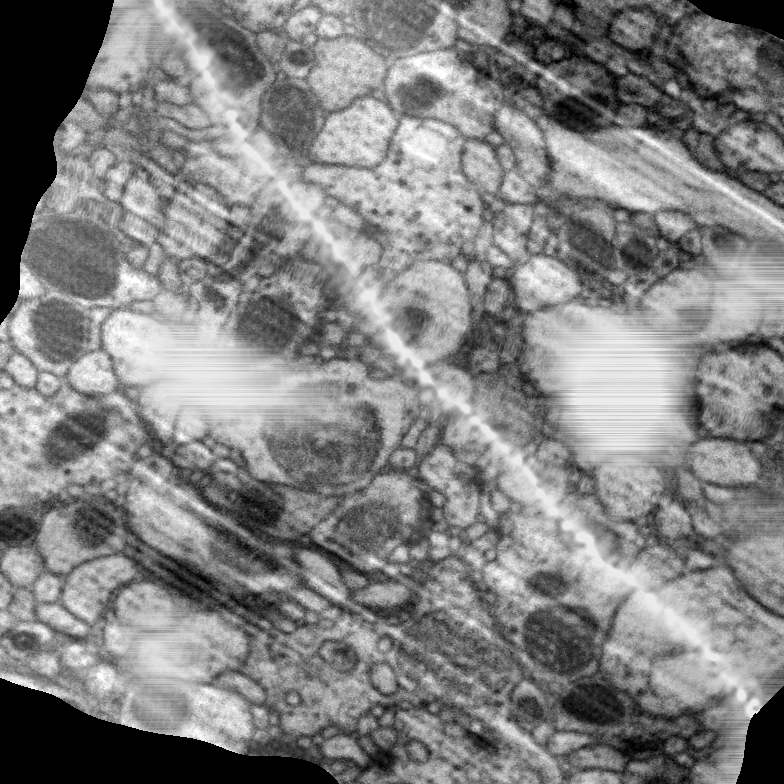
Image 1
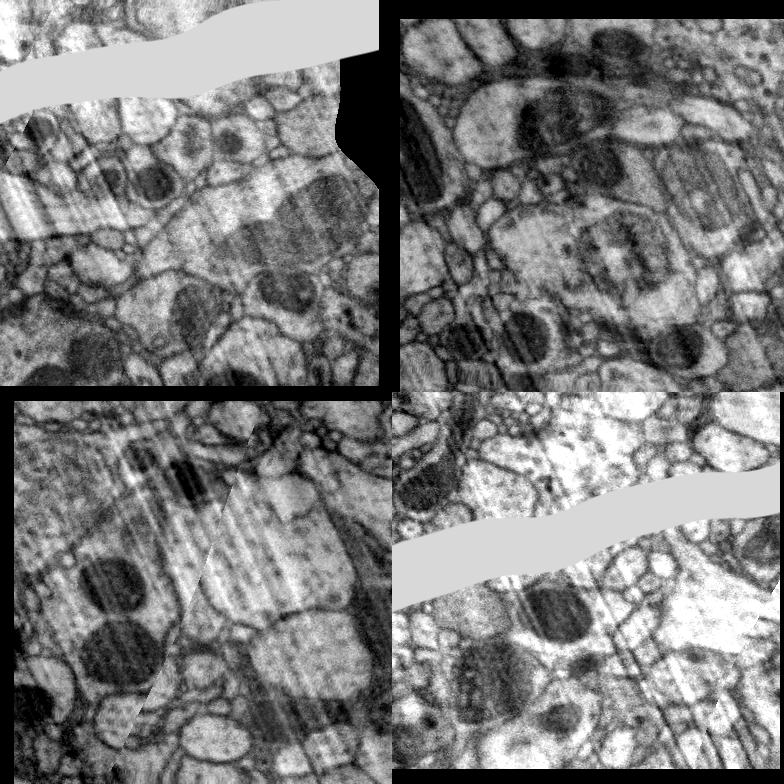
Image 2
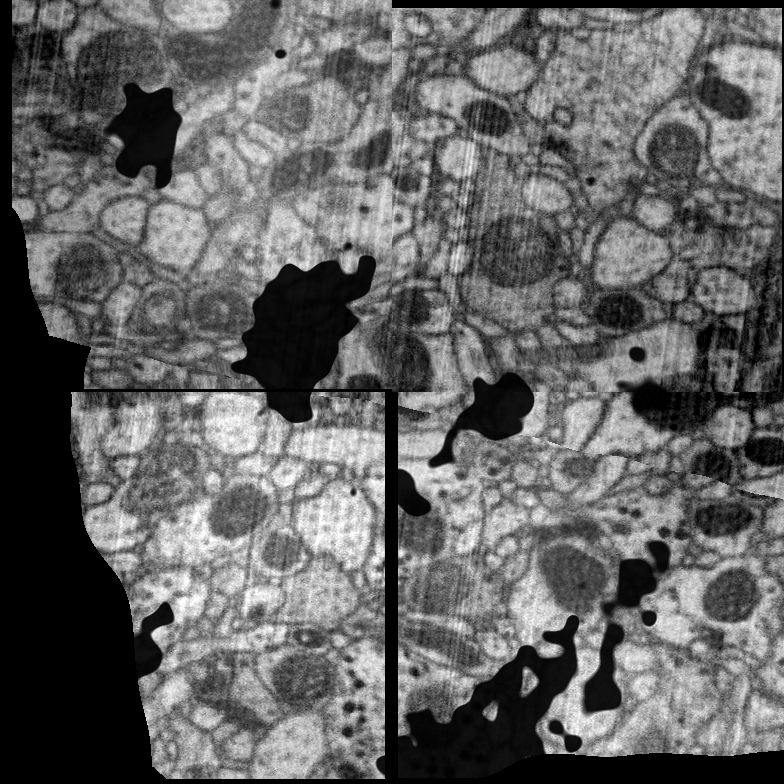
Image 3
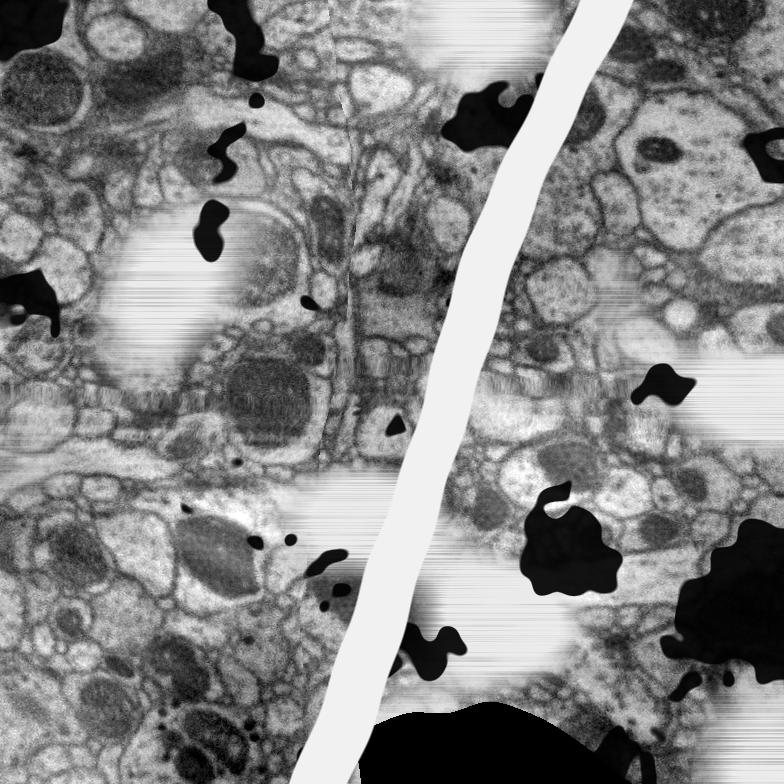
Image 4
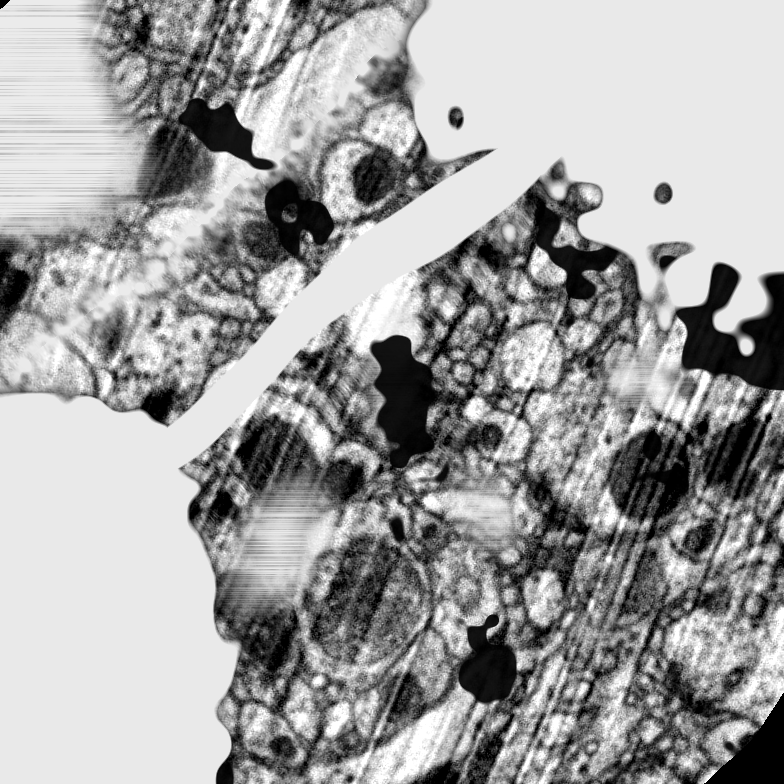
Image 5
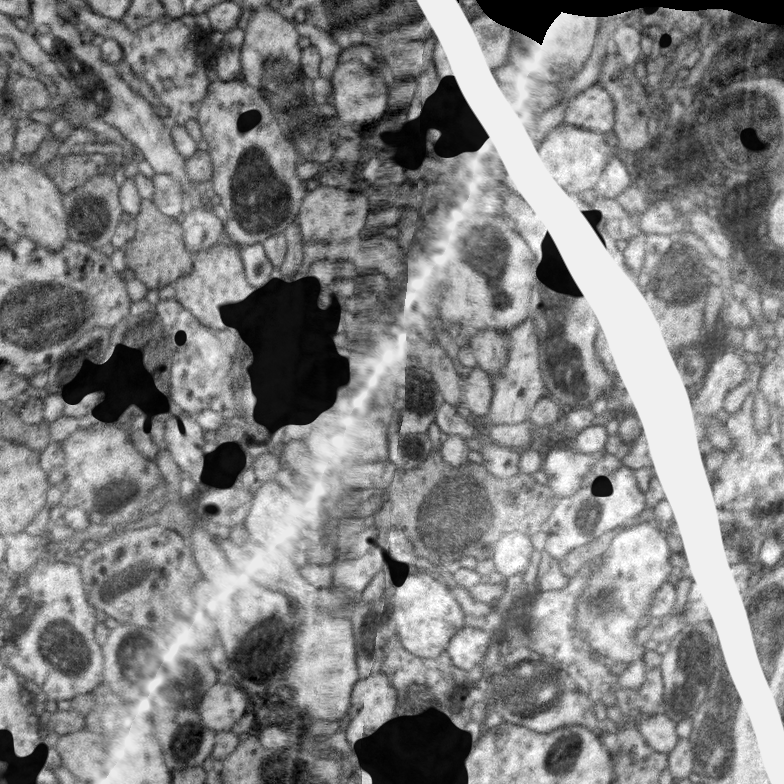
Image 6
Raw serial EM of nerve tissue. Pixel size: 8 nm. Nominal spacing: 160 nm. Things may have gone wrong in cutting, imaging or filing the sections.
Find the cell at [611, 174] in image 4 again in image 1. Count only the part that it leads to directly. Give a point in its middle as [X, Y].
[652, 566]

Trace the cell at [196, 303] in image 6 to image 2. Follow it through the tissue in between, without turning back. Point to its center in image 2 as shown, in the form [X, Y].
[503, 501]

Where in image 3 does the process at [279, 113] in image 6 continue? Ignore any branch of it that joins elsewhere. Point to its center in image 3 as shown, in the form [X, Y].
[169, 477]

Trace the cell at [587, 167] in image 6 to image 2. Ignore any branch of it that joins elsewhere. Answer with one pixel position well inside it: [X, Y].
[416, 263]

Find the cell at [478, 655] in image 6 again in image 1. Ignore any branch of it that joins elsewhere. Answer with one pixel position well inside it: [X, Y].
[673, 518]

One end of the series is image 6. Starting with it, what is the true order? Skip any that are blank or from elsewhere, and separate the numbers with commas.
6, 3, 4, 5, 1, 2

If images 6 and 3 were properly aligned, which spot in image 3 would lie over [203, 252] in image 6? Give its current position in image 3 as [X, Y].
[313, 549]

